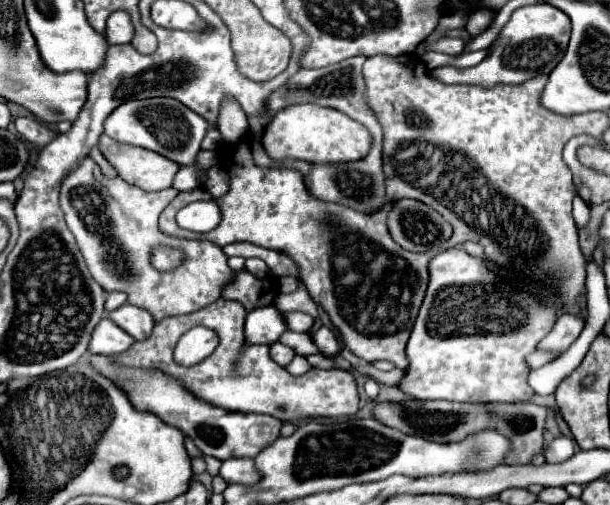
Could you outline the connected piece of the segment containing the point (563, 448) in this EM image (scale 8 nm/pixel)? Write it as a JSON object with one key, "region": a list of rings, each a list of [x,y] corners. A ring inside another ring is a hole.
{"region":[[[554,437],[550,445],[544,449],[546,463],[560,463],[574,455],[574,441],[570,437]]]}

